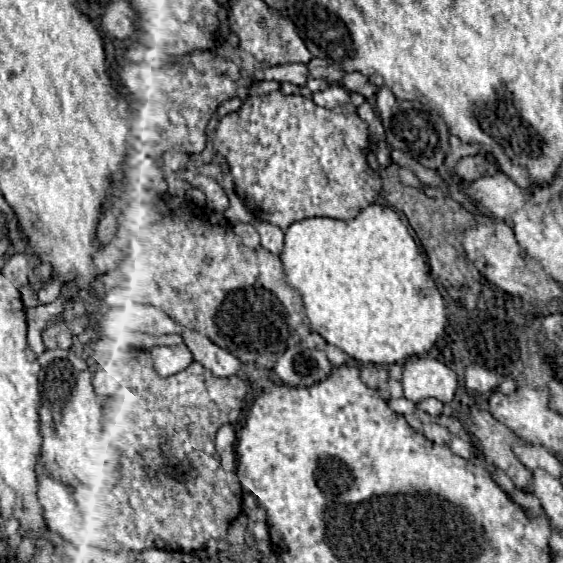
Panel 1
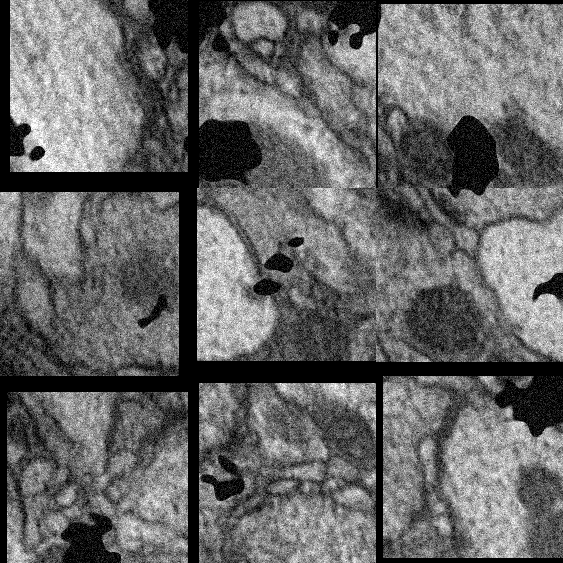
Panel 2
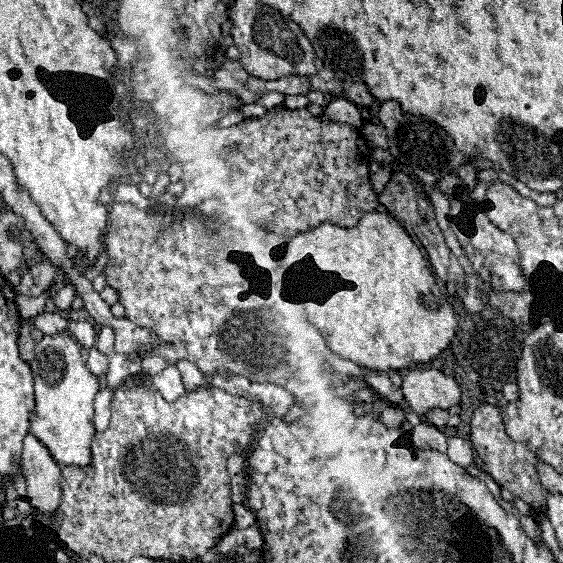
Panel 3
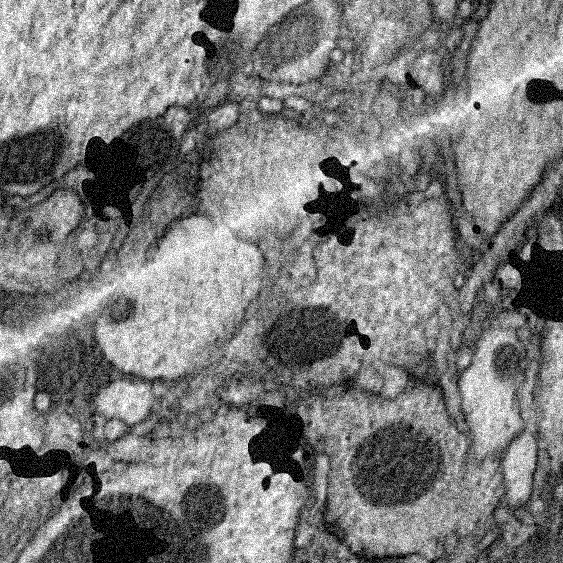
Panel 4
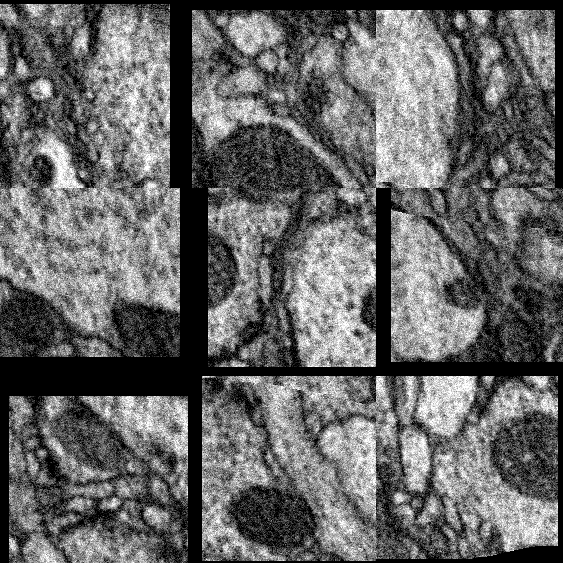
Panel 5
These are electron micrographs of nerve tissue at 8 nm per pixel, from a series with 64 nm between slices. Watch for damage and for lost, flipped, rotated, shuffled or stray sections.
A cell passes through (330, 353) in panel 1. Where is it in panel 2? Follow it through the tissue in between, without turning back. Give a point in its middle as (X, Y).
(527, 356)

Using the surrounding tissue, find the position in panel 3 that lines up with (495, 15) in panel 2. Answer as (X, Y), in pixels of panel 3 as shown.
(489, 6)

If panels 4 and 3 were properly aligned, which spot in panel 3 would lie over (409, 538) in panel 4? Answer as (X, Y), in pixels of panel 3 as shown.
(148, 540)

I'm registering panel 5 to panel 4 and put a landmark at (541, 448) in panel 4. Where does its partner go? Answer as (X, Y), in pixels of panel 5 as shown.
(394, 441)

